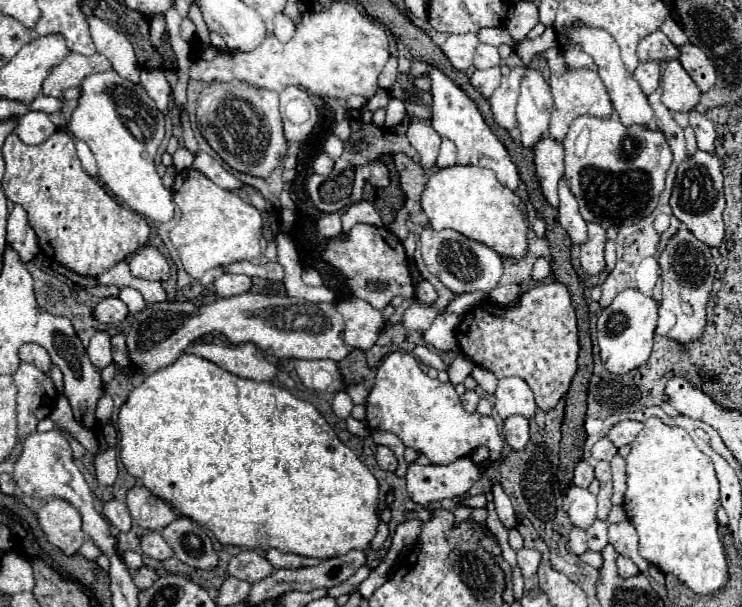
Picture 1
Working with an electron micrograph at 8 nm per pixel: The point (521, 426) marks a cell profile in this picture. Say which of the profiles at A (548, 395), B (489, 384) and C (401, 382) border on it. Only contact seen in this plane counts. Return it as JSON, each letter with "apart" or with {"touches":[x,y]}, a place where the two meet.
{"A":"apart","B":"apart","C":{"touches":[501,435]}}

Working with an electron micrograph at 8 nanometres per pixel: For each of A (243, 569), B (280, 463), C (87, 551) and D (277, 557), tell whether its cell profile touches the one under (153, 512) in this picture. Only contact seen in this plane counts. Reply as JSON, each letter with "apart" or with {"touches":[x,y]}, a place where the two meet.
{"A":"apart","B":{"touches":[159,497]},"C":"apart","D":"apart"}

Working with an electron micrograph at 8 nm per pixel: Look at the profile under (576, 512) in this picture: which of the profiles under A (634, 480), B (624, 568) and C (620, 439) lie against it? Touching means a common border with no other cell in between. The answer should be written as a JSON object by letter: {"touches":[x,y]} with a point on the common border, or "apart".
{"A":"apart","B":"apart","C":"apart"}

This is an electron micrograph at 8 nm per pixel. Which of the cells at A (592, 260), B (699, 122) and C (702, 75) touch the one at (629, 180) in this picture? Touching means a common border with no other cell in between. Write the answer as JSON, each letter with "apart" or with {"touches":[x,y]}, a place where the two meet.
{"A":{"touches":[597,223]},"B":"apart","C":"apart"}

